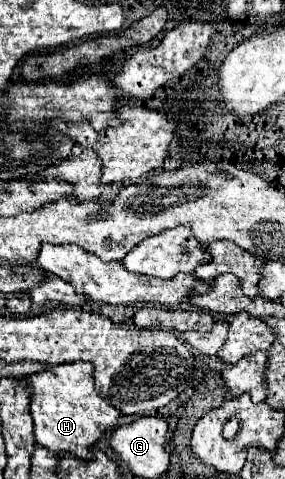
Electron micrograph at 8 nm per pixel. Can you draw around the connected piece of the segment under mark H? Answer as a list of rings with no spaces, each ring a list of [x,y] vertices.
[[[87,361],[61,363],[45,367],[39,373],[21,379],[33,387],[33,421],[35,441],[53,453],[69,453],[81,459],[93,459],[89,447],[117,423],[121,415],[113,405],[105,403],[93,387],[93,365]]]

